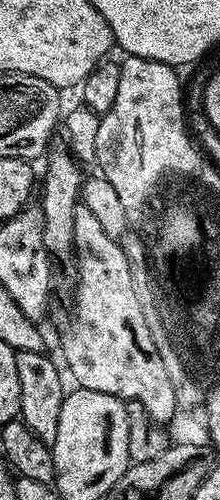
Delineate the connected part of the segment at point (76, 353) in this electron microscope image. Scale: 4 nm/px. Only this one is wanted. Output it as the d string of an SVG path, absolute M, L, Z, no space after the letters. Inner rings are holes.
M83 206L74 216L74 250L78 257L78 292L74 295L74 320L70 323L70 332L62 343L66 354L64 366L72 373L74 383L84 389L96 389L100 393L115 395L117 399L139 403L150 415L151 420L159 425L166 425L175 414L175 399L171 384L163 363L154 352L147 334L144 299L134 290L131 280L132 259L122 252L123 244L104 233L100 221L92 214L92 209Z

